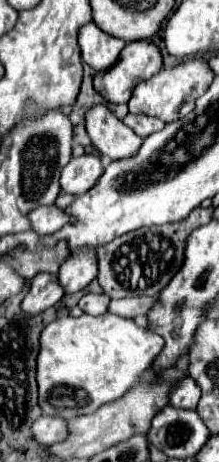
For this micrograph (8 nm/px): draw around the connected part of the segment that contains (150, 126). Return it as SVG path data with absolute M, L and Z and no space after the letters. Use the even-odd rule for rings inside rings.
M127 114L127 118L123 120L137 136L141 138L147 138L149 134L165 128L165 122L163 120L157 120L157 118L149 118L149 116L143 116L143 114Z

